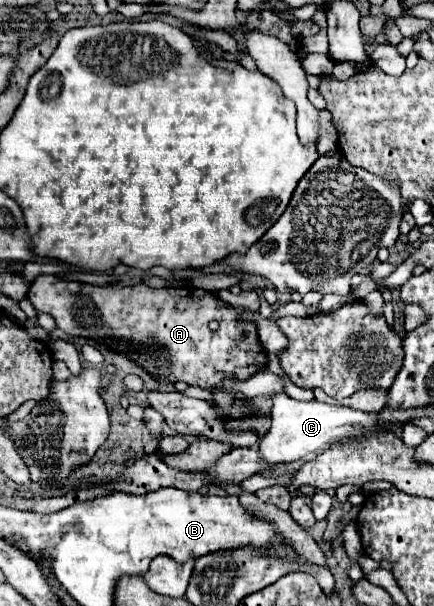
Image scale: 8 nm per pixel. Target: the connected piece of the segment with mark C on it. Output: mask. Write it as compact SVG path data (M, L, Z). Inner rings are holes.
M273 394L271 400L273 400L273 410L271 410L273 424L259 444L259 450L269 464L289 464L301 460L307 454L323 450L331 442L353 436L355 432L367 432L369 428L377 426L377 420L373 418L371 412L355 410L351 406L339 406L319 400L299 402L289 398L287 394Z

